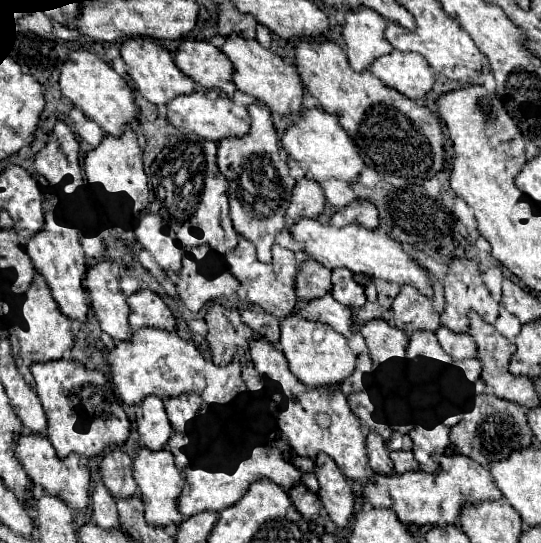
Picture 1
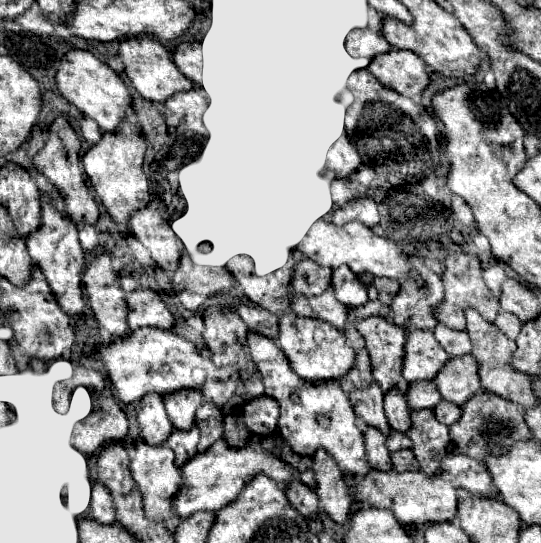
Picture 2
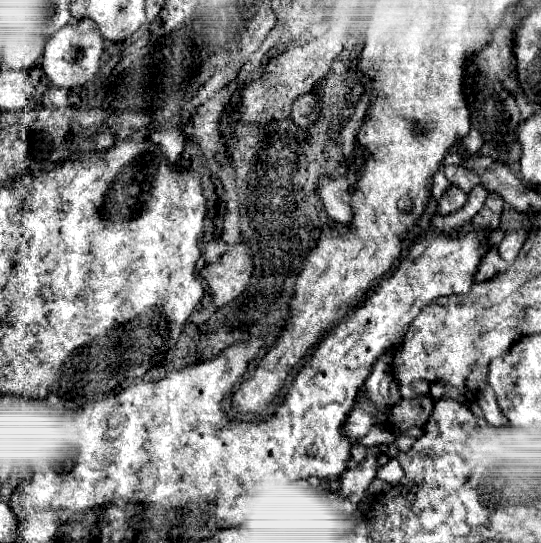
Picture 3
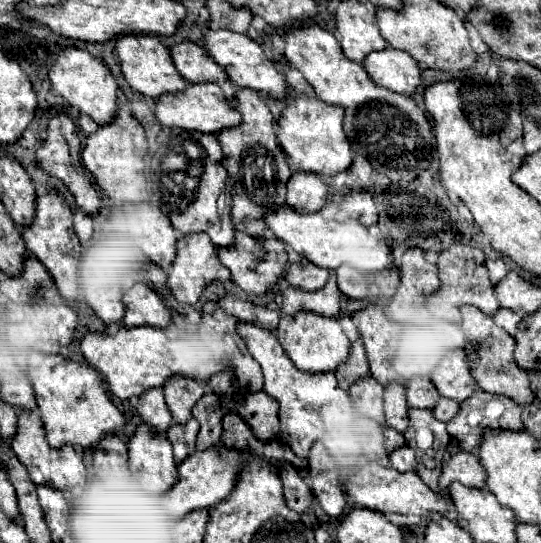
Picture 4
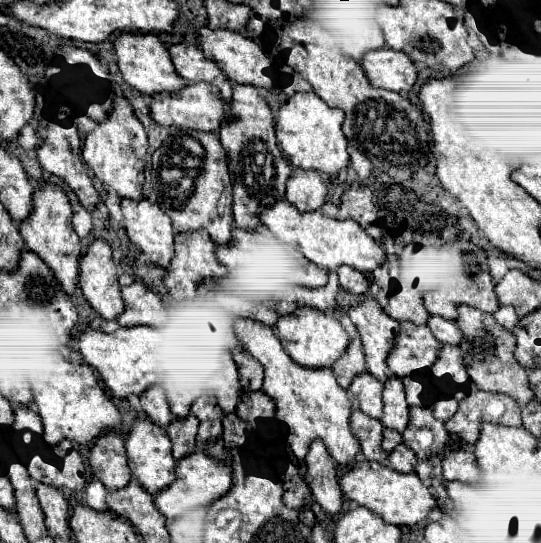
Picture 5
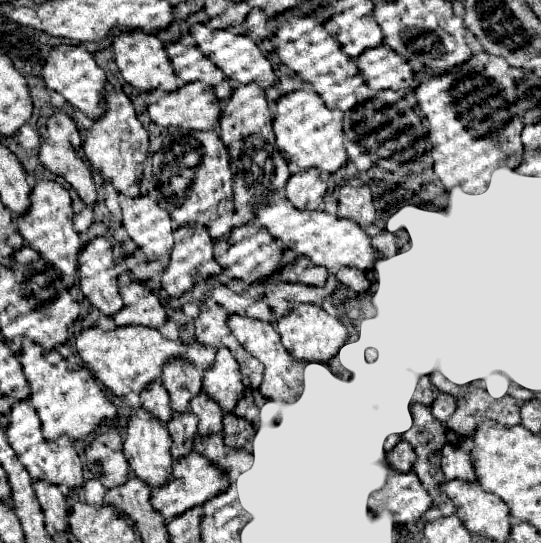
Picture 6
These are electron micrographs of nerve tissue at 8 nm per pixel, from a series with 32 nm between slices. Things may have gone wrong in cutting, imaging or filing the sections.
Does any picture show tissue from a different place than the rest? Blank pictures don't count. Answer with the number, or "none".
3

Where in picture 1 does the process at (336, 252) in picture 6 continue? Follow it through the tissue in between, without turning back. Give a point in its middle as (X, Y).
(363, 251)

